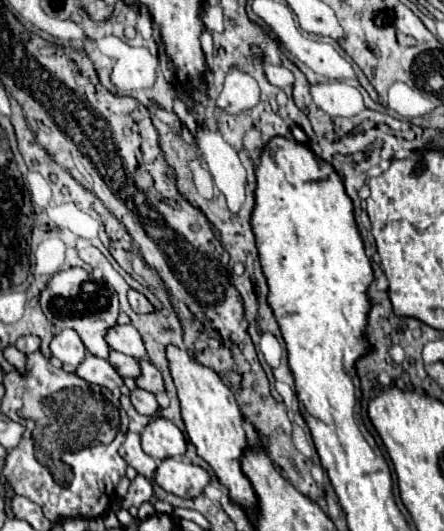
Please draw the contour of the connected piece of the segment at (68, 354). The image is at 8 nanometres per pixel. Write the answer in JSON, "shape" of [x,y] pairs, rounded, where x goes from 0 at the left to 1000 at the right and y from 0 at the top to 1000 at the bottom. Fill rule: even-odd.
{"shape":[[[142,621],[137,629],[119,633],[119,640],[115,640],[115,663],[142,685],[160,685],[169,693],[191,674],[191,652],[187,652],[182,637],[173,633],[173,625],[164,625],[164,621]]]}

